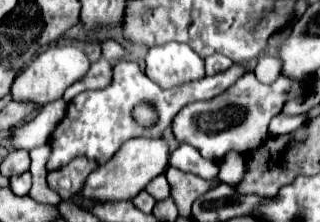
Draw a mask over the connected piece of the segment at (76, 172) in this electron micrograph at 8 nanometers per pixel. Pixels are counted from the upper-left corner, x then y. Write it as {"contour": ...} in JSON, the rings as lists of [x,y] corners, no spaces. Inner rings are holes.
{"contour":[[[75,157],[75,159],[73,159],[71,163],[67,163],[63,169],[51,171],[51,173],[47,175],[47,183],[49,183],[51,189],[55,189],[55,191],[61,195],[63,201],[71,201],[71,199],[79,197],[79,193],[81,193],[85,181],[87,181],[87,177],[89,177],[89,173],[95,171],[95,169],[97,169],[97,161],[87,159],[87,157]],[[61,177],[69,177],[69,179],[71,179],[73,185],[71,185],[69,191],[61,191],[61,189],[57,187],[57,181],[59,181]]]}

